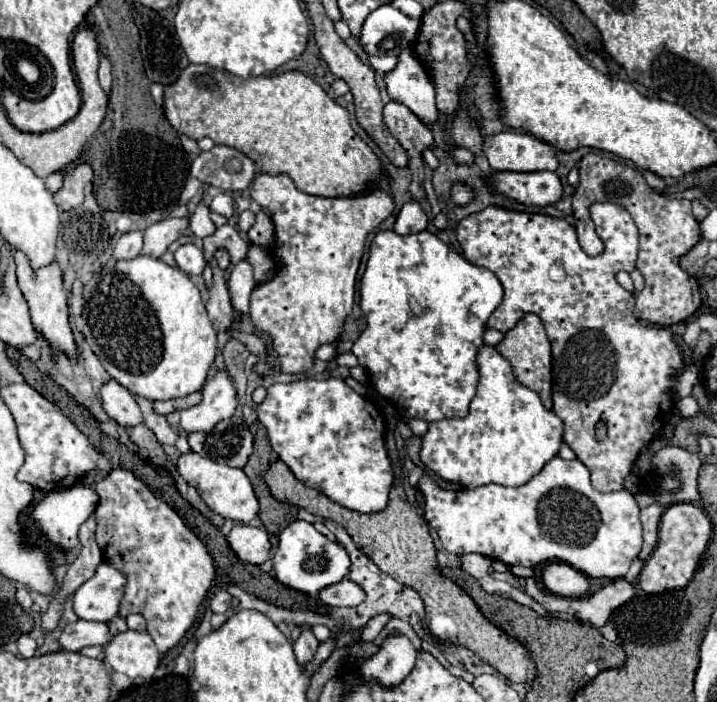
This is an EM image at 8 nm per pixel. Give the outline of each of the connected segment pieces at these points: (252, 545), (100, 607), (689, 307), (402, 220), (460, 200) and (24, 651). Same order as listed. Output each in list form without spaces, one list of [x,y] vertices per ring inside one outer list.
[[[235,524],[227,536],[231,550],[249,564],[261,566],[271,556],[269,534],[263,528],[255,528],[249,524]]]
[[[101,562],[95,576],[87,580],[73,596],[73,610],[81,620],[109,622],[117,616],[125,576],[107,562]]]
[[[587,154],[579,164],[579,186],[573,194],[573,216],[575,216],[575,230],[579,244],[589,256],[601,252],[601,248],[595,252],[595,244],[597,244],[595,230],[589,218],[589,204],[593,202],[623,204],[631,212],[631,218],[639,228],[641,242],[639,242],[637,270],[645,278],[645,288],[637,294],[637,302],[633,310],[635,318],[647,320],[657,326],[671,326],[675,322],[683,322],[689,316],[693,316],[701,306],[699,284],[679,266],[679,258],[685,256],[701,240],[699,222],[691,214],[691,202],[667,200],[647,186],[639,170],[623,162],[603,158],[599,154]]]
[[[411,200],[401,208],[393,230],[397,234],[417,234],[417,232],[423,232],[427,228],[427,224],[429,224],[429,218],[427,218],[425,210],[421,208],[419,202]]]
[[[455,184],[453,190],[451,190],[451,198],[453,198],[455,204],[463,206],[463,204],[467,204],[471,200],[471,188],[463,186],[463,184]]]
[[[23,634],[23,636],[17,640],[17,648],[19,648],[19,654],[21,654],[23,658],[31,658],[31,656],[35,654],[35,650],[37,650],[37,644],[35,644],[35,640],[33,640],[31,636]]]

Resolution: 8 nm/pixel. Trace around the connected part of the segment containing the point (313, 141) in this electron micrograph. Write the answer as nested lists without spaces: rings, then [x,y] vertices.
[[[189,64],[179,78],[165,86],[163,110],[171,126],[191,140],[211,138],[215,144],[231,146],[249,156],[265,174],[287,174],[295,186],[313,196],[355,196],[365,192],[381,176],[381,164],[373,150],[353,132],[349,112],[303,72],[283,72],[275,76],[239,78],[211,66]]]

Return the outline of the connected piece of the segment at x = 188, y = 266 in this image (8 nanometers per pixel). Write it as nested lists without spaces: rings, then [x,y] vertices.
[[[183,244],[175,252],[175,260],[177,260],[177,266],[183,272],[187,272],[187,274],[203,274],[205,258],[203,258],[203,252],[195,244]]]

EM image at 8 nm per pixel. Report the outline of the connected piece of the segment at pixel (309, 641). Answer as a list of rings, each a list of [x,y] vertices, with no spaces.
[[[303,628],[299,640],[293,644],[293,650],[295,650],[297,662],[299,662],[301,666],[307,666],[307,664],[315,658],[317,648],[319,648],[319,640],[311,634],[309,628]]]

